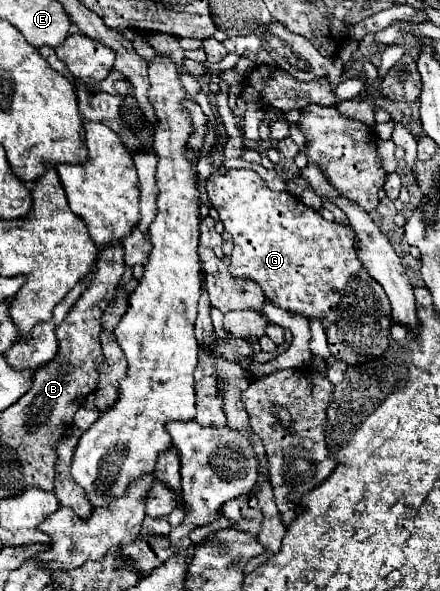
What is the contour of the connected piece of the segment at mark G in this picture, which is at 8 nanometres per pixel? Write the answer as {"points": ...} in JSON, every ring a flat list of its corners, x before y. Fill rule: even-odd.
{"points":[[233,168,227,174,213,172,205,180,205,188,211,206,219,212,225,232,233,236,229,264,231,274,239,278,255,278,255,282,263,286,263,292,277,308,303,314,311,320,321,320,327,332,331,354,347,364,367,362,371,356,377,358,387,352,391,308,383,288,367,274,367,270,363,270,363,266,359,266,359,258,355,258,355,234,351,234,349,226,323,220,319,212,307,208,289,192,269,190,263,178,259,178,259,174,253,170]]}

